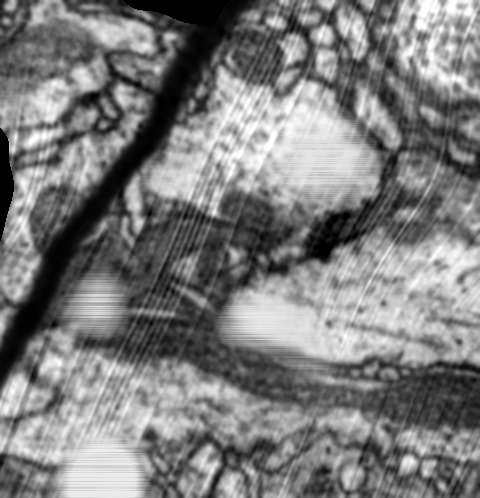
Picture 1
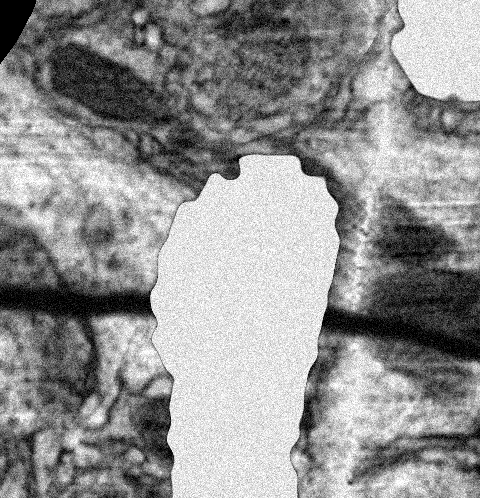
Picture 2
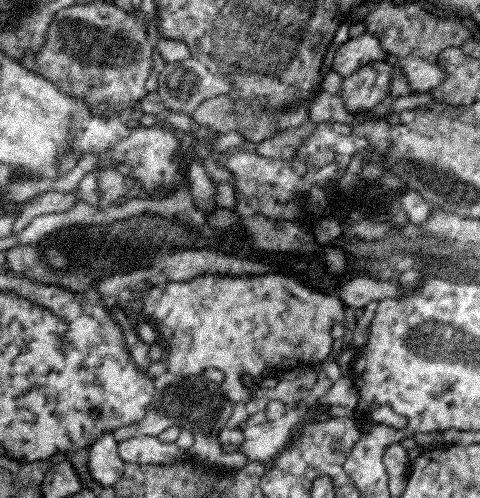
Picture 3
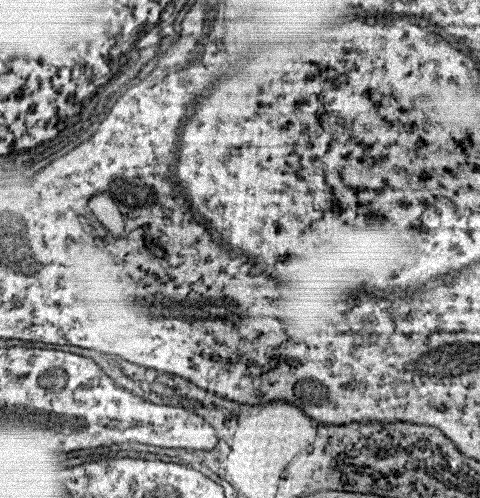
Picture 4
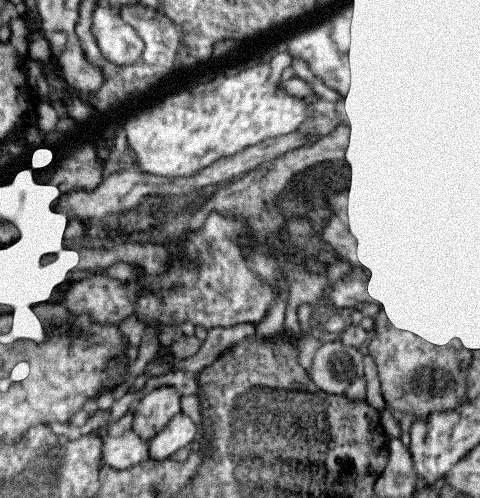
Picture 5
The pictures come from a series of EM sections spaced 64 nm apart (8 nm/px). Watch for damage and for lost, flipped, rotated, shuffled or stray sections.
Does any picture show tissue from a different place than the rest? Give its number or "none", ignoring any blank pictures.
4

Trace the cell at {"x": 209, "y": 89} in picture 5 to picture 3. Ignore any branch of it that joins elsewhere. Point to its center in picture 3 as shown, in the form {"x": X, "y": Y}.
{"x": 261, "y": 325}

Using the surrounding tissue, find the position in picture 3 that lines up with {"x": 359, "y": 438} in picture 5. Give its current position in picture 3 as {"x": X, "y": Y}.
{"x": 179, "y": 11}

